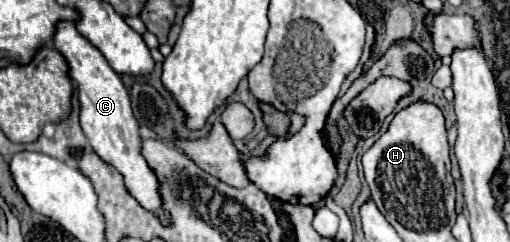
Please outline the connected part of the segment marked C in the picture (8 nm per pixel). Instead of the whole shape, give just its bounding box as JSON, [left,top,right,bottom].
[55,22,171,226]

